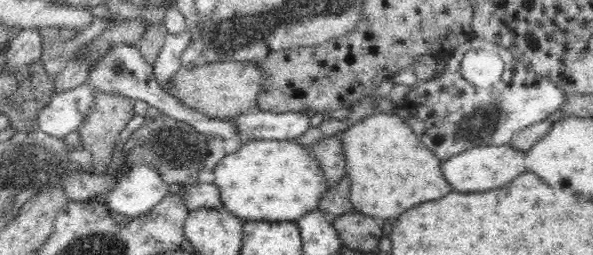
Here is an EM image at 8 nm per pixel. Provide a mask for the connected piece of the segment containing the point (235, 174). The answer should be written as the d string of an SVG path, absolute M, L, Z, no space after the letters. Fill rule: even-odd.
M258 139L245 142L238 151L227 154L214 167L213 183L220 191L222 207L243 221L295 222L303 214L316 209L325 195L324 175L309 147L298 145L294 139Z

